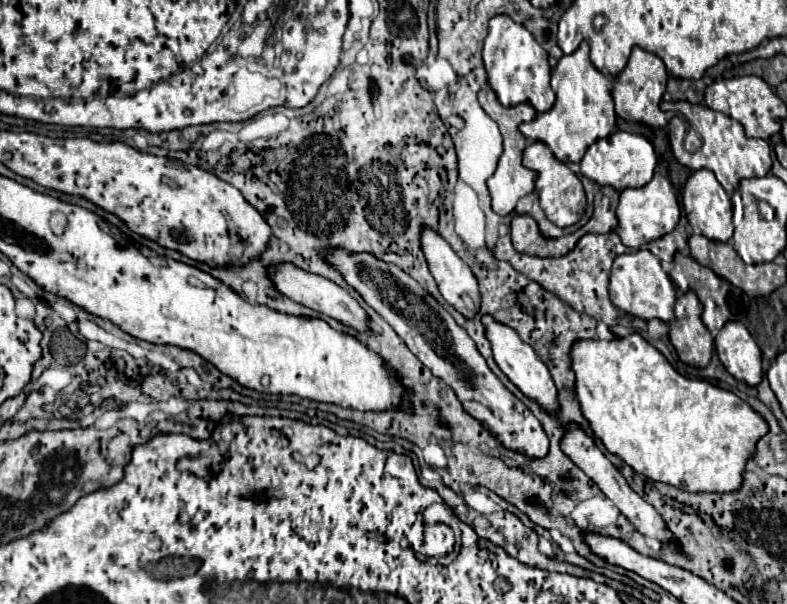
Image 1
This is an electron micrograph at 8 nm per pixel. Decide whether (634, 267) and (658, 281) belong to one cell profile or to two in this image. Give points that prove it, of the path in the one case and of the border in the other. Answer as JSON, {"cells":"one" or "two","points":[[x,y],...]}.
{"cells":"one","points":[[638,277]]}

